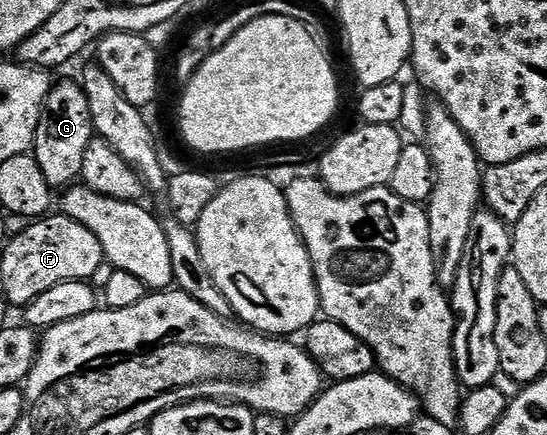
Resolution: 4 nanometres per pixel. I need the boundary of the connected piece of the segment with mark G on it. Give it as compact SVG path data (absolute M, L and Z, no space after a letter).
M57 80L44 100L44 110L36 128L34 156L40 162L42 175L54 191L64 191L80 181L82 155L94 140L90 103L84 94L83 84L76 81Z

